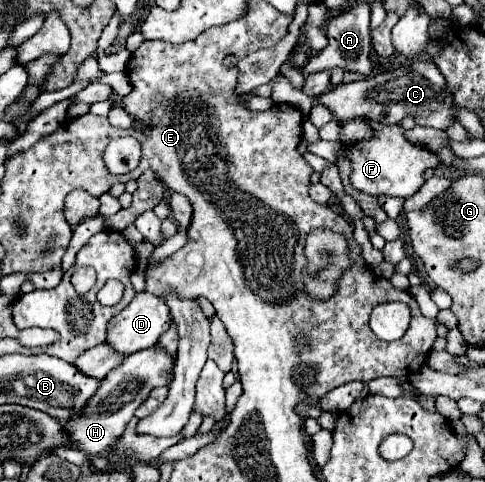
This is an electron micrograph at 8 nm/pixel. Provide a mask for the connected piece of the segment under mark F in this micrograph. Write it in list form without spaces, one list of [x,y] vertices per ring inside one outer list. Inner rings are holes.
[[[367,121],[375,135],[369,141],[359,141],[345,149],[345,157],[351,161],[351,185],[367,195],[389,195],[389,197],[401,197],[407,199],[413,193],[421,189],[425,183],[425,169],[437,167],[441,161],[439,157],[423,147],[413,145],[403,135],[403,129],[399,125],[383,125],[377,121]]]

